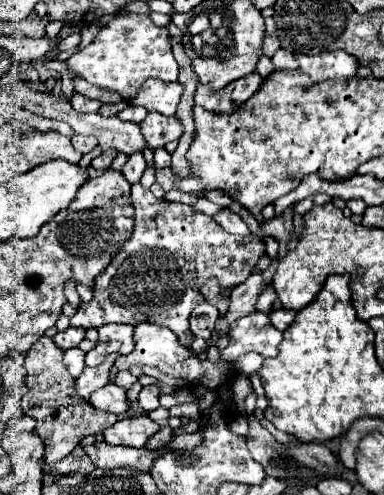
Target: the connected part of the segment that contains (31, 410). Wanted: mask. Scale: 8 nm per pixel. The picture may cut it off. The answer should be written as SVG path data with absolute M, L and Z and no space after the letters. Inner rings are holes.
M42 336L42 340L38 340L28 350L24 368L26 368L28 392L22 398L22 410L36 418L36 432L46 444L44 458L48 464L60 462L78 446L78 442L84 436L98 434L118 420L114 414L98 412L76 396L76 388L74 388L76 380L66 372L62 364L62 350L54 344L52 338Z

